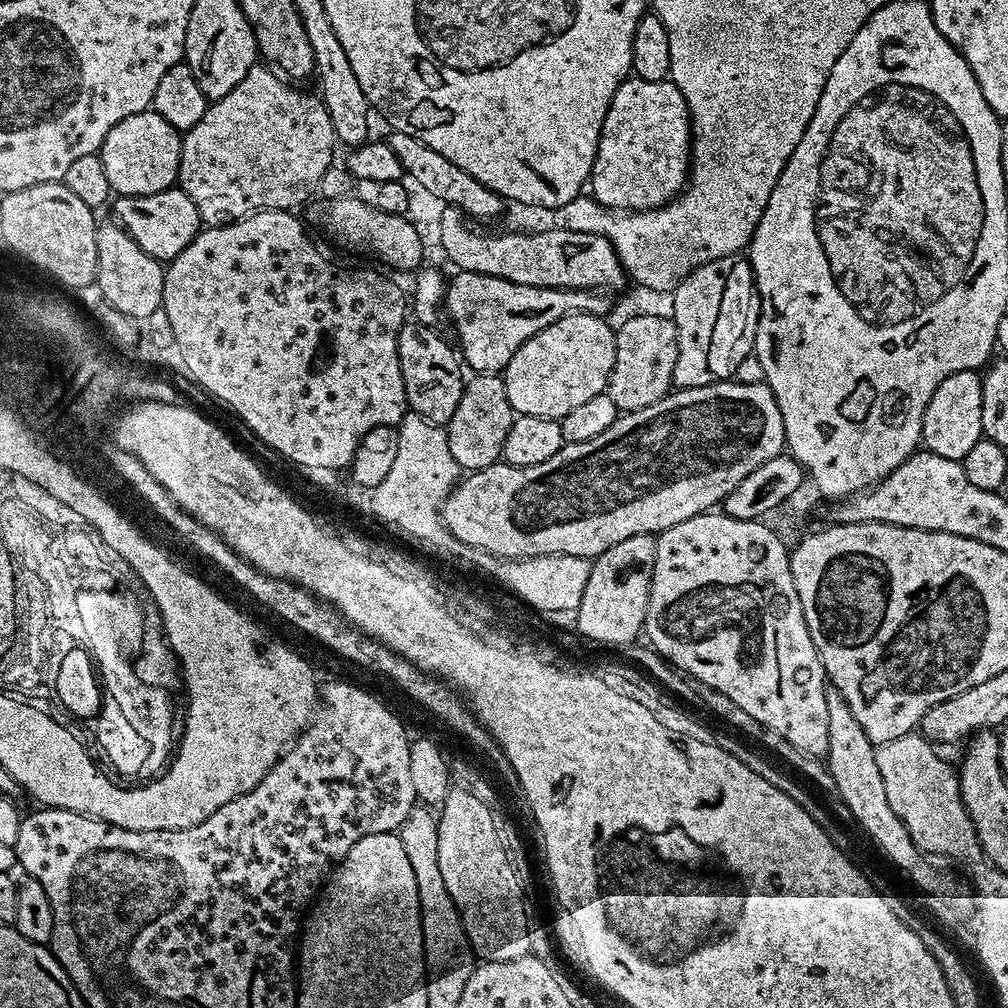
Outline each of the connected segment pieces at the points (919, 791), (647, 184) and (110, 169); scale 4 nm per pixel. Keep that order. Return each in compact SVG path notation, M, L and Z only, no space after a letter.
M913 730L902 734L902 738L877 744L875 749L878 774L882 774L882 786L886 786L886 802L890 802L890 810L902 818L916 847L936 858L949 856L952 860L969 860L972 864L982 860L976 831L960 797L957 769L953 765L951 768L936 753L939 751L932 741Z
M626 79L618 86L602 122L590 195L603 208L617 213L661 208L684 191L691 155L692 118L678 86L671 79L658 82Z
M154 111L122 118L106 134L98 153L113 193L120 196L145 196L173 187L180 174L181 133Z

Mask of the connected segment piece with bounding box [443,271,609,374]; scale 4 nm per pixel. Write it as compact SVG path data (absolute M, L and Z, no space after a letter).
M457 271L456 277L446 284L443 307L446 316L452 319L452 328L456 331L455 343L463 363L476 374L500 374L504 367L518 354L518 350L527 340L534 338L546 326L558 322L558 318L569 312L588 312L591 316L607 317L608 300L603 291L585 290L583 288L539 288L538 286L522 286L518 282L510 282L506 278L494 278L477 272Z

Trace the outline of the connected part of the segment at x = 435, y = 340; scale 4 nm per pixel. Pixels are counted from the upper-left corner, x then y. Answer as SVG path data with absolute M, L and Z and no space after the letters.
M405 322L396 335L398 362L402 366L402 382L406 386L409 409L431 424L447 426L450 418L454 418L454 410L458 410L466 375L457 349L451 343L448 345L436 331L435 327L426 324Z

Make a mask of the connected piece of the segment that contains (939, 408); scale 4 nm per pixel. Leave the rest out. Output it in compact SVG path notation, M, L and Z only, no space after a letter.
M962 370L958 374L950 374L934 390L930 402L926 406L926 414L922 418L923 447L942 458L963 461L974 442L983 437L982 430L982 376L979 371Z

